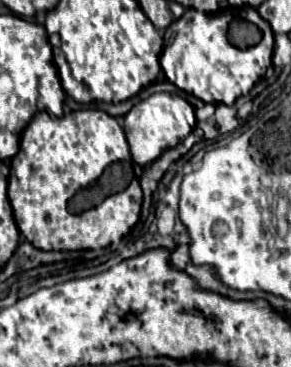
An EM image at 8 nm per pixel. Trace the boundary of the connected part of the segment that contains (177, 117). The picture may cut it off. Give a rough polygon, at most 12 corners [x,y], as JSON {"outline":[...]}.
{"outline":[[151,94],[123,124],[133,162],[147,166],[193,128],[181,96]]}

